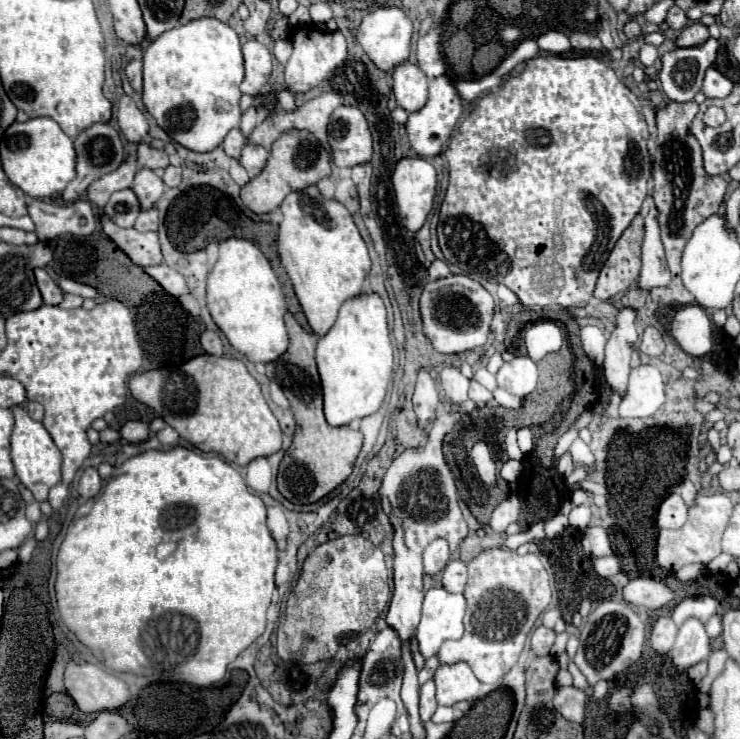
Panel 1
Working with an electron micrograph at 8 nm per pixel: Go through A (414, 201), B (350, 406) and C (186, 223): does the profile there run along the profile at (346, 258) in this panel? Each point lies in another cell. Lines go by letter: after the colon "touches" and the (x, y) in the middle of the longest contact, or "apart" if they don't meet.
A: apart
B: touches (337, 313)
C: touches (277, 245)

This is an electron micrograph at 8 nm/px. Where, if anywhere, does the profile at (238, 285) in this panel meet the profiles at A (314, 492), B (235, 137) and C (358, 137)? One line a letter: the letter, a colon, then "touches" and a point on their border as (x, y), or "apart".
A: touches (278, 356)
B: apart
C: apart

